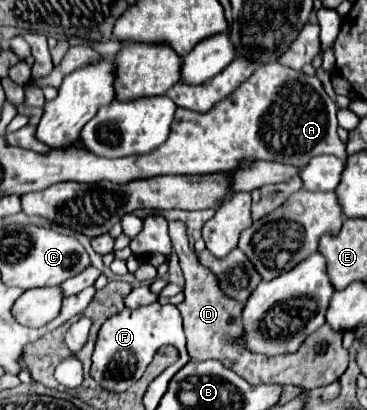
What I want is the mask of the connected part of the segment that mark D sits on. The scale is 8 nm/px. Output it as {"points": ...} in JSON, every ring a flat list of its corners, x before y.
{"points":[[169,222,169,236,173,242,173,248,177,250,181,270,185,274,185,302,181,302,177,308,183,316,183,328,187,336,187,352,191,360,219,360,223,366,237,372,241,378,245,378,249,384,289,384,303,390,313,390,319,386,327,386,341,378,341,374,347,370,349,364,349,350,343,348,341,340,343,334,335,332,331,326,323,324,319,330,315,330,307,340,301,344,299,352,287,354,287,356,259,356,251,352,249,348,239,346,239,336,243,336,243,304,237,300,227,298,225,292,221,292,217,276,211,274,207,268,203,268,197,260,197,254,187,244,185,224,181,222]]}

